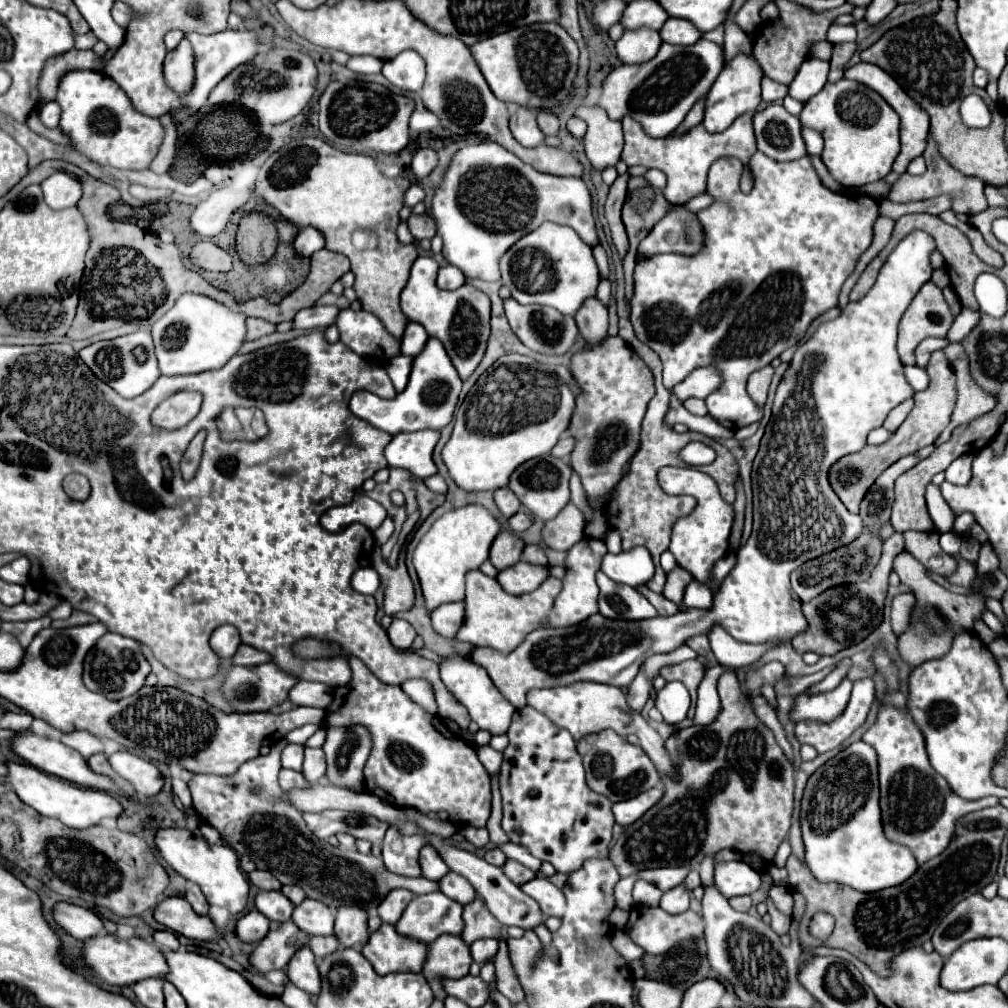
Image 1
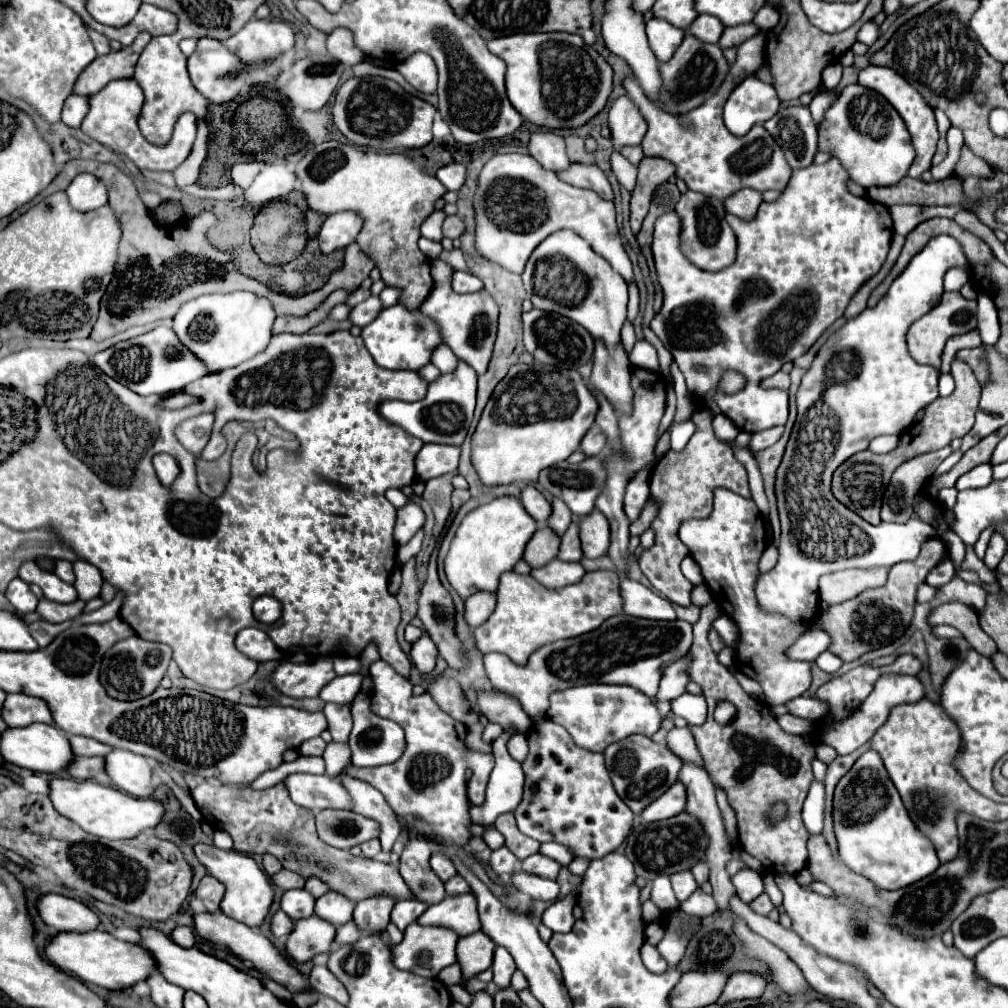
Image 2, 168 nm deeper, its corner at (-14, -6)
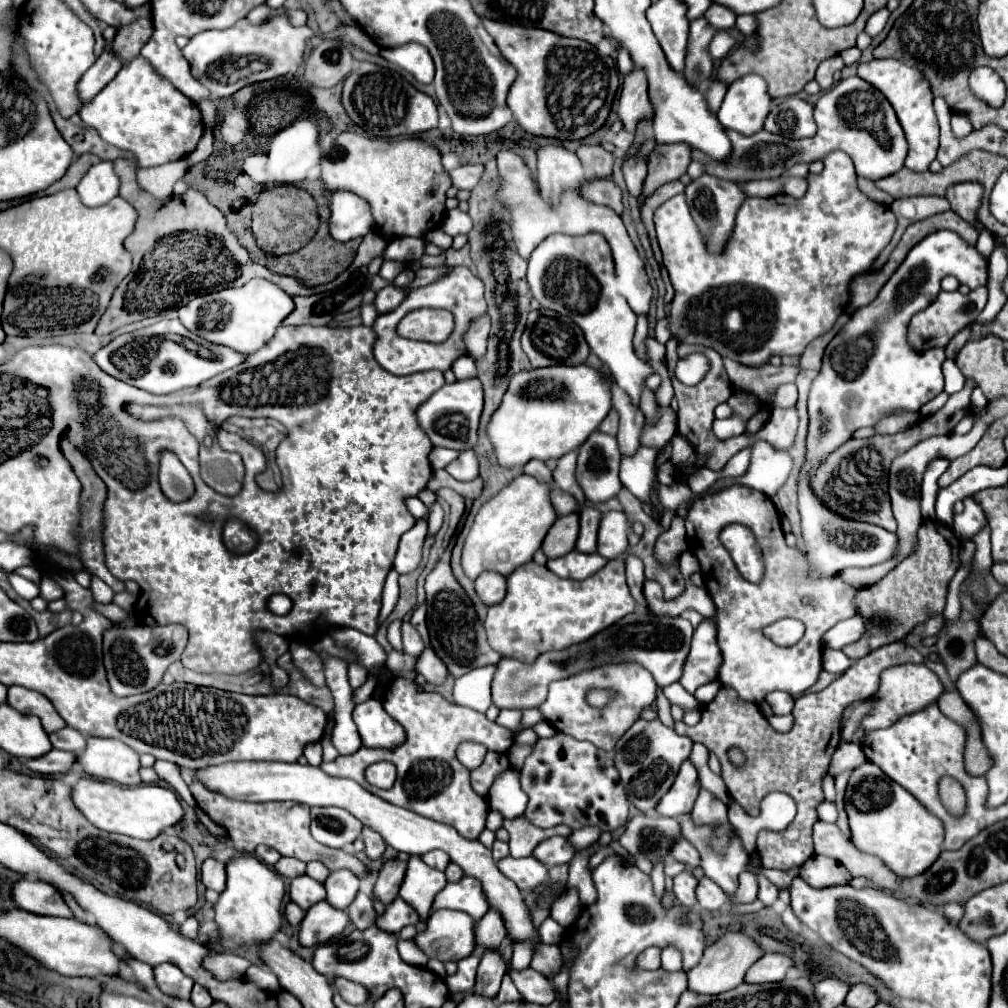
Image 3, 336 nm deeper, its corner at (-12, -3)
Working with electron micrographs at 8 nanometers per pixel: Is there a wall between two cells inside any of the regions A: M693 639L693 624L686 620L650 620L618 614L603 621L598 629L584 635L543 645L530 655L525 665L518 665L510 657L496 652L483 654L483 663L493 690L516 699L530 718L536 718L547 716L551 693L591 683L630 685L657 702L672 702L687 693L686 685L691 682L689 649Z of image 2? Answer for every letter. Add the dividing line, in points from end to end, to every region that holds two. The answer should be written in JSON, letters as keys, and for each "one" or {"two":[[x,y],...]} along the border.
{"A":{"two":[[688,654],[684,654],[674,660],[662,672],[655,698]]}}

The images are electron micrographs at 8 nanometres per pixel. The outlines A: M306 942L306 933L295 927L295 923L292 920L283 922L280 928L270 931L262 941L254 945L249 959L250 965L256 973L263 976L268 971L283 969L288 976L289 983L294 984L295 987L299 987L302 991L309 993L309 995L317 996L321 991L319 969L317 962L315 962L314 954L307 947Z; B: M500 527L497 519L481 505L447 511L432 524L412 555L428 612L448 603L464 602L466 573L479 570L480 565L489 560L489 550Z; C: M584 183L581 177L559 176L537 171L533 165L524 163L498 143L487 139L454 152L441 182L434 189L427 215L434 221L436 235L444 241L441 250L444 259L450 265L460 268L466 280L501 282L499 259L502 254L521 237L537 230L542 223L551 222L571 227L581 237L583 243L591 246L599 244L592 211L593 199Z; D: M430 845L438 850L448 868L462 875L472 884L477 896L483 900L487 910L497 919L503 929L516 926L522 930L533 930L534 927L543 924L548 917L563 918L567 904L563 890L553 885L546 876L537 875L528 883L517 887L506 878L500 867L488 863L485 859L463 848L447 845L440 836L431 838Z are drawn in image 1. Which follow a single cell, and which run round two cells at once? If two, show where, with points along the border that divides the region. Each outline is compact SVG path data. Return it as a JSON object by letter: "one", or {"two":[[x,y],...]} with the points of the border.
{"A":{"two":[[305,944],[293,954],[285,965],[285,969]]},"B":"one","C":"one","D":{"two":[[520,887],[537,903],[541,912],[546,917]]}}

